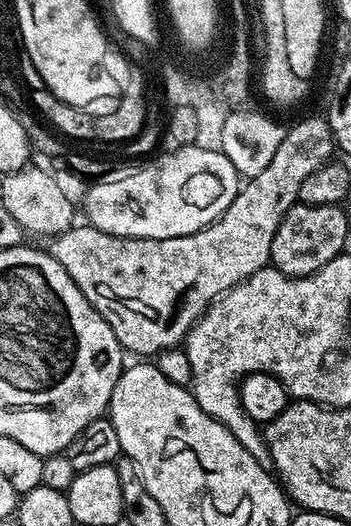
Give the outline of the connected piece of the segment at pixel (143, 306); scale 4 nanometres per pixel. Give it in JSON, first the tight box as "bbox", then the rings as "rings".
{"bbox":[46,116,334,356],"rings":[[[320,116],[320,118],[304,118],[301,122],[296,122],[287,127],[285,136],[282,137],[281,144],[278,145],[278,150],[274,154],[274,158],[270,160],[270,164],[263,168],[262,172],[254,175],[253,178],[247,179],[241,185],[240,191],[234,196],[234,200],[230,204],[230,208],[226,208],[226,212],[221,214],[216,221],[211,222],[208,226],[202,227],[198,232],[187,234],[186,236],[174,236],[173,238],[119,238],[113,234],[102,232],[98,228],[87,224],[73,224],[70,229],[61,234],[55,235],[51,239],[52,242],[46,246],[47,253],[51,254],[54,260],[58,260],[58,264],[62,264],[62,268],[66,268],[66,272],[70,276],[70,280],[74,280],[74,284],[78,284],[78,288],[82,292],[82,296],[86,296],[86,300],[98,313],[104,317],[106,324],[110,324],[110,328],[114,332],[114,336],[118,336],[121,346],[125,351],[132,350],[136,356],[155,356],[161,350],[168,350],[172,347],[179,347],[181,343],[188,337],[188,331],[191,330],[192,325],[198,321],[200,317],[208,310],[208,307],[232,286],[236,286],[244,279],[248,278],[256,270],[263,270],[269,265],[271,240],[274,238],[275,230],[279,228],[279,224],[287,213],[287,210],[298,202],[300,197],[300,189],[302,188],[302,180],[306,180],[306,176],[310,172],[318,169],[329,161],[334,154],[334,143],[332,140],[332,133],[328,127],[327,117]]]}

